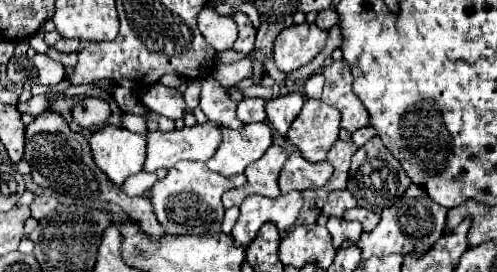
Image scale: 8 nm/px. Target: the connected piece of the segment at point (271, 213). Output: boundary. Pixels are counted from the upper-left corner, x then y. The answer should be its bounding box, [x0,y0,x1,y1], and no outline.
[232,192,302,248]

